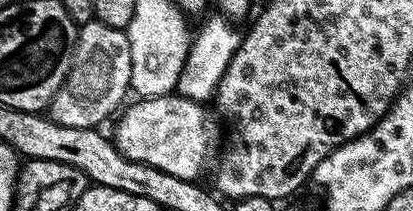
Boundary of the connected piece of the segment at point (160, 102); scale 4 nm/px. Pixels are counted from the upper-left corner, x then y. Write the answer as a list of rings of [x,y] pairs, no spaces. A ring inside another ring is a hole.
[[[180,95],[146,97],[134,102],[134,105],[126,104],[120,110],[116,118],[117,126],[114,127],[113,133],[111,132],[113,144],[124,157],[139,163],[147,163],[151,167],[159,167],[159,171],[167,171],[167,175],[179,175],[179,179],[188,181],[197,181],[205,172],[206,174],[210,172],[211,166],[218,160],[223,137],[221,141],[221,129],[217,126],[218,118],[212,112],[209,114],[202,102],[192,101]]]

